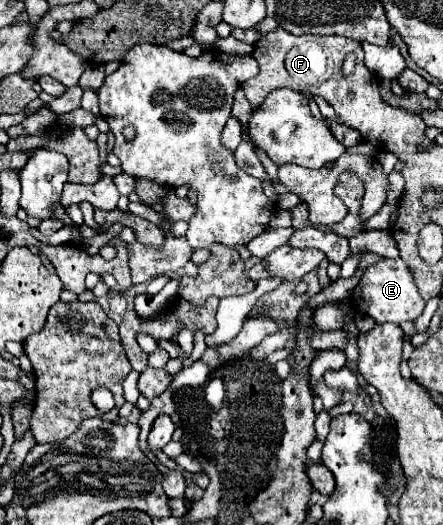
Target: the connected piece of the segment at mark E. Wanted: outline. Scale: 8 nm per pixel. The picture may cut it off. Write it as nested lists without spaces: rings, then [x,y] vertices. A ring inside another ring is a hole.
[[[397,258],[397,260],[377,262],[363,272],[359,284],[355,286],[355,290],[351,294],[351,306],[357,312],[363,312],[363,314],[375,318],[377,324],[383,324],[383,322],[401,324],[405,320],[417,320],[423,314],[425,300],[421,298],[415,282],[411,278],[409,266]]]

